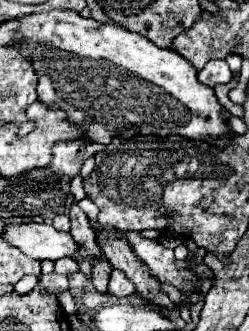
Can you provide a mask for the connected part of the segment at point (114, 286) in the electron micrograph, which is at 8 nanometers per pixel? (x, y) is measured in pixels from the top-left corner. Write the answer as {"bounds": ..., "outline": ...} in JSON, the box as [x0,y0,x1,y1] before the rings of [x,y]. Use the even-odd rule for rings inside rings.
{"bounds":[109,269,135,297],"outline":[[[113,269],[111,279],[109,279],[109,293],[111,293],[111,295],[117,295],[117,297],[133,295],[133,293],[135,293],[135,285],[125,277],[123,271]]]}

